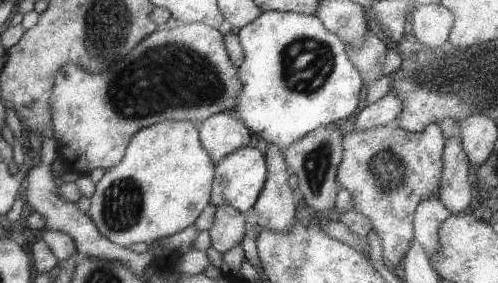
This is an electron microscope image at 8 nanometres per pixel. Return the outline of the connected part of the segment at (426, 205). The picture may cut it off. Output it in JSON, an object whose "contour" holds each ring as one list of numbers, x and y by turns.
{"contour":[[435,195,420,200,417,205,413,216,413,237,419,241,427,256,438,253,438,224,450,213]]}

